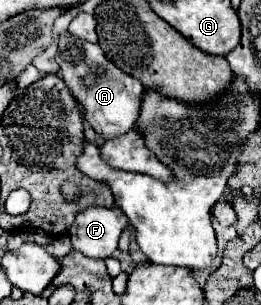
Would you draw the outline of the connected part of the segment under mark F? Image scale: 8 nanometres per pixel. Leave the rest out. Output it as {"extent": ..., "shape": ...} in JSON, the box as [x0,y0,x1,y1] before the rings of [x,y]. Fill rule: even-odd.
{"extent":[69,208,127,258],"shape":[[[87,208],[69,228],[73,248],[89,258],[109,258],[117,250],[127,218],[119,208]]]}

